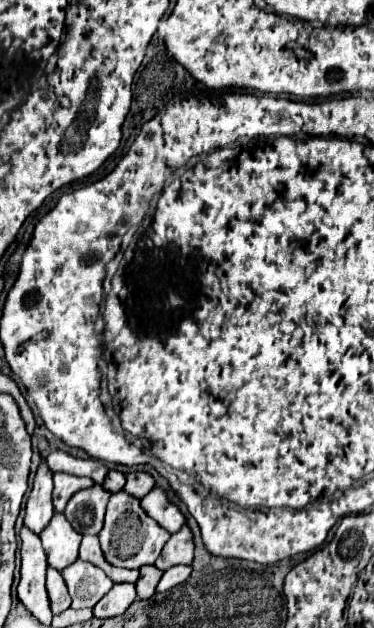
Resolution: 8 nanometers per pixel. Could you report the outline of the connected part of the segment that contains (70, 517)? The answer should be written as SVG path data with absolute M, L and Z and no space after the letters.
M100 484L88 490L80 490L70 498L64 510L64 516L76 532L98 534L104 524L104 512L106 512L108 498L110 494Z

